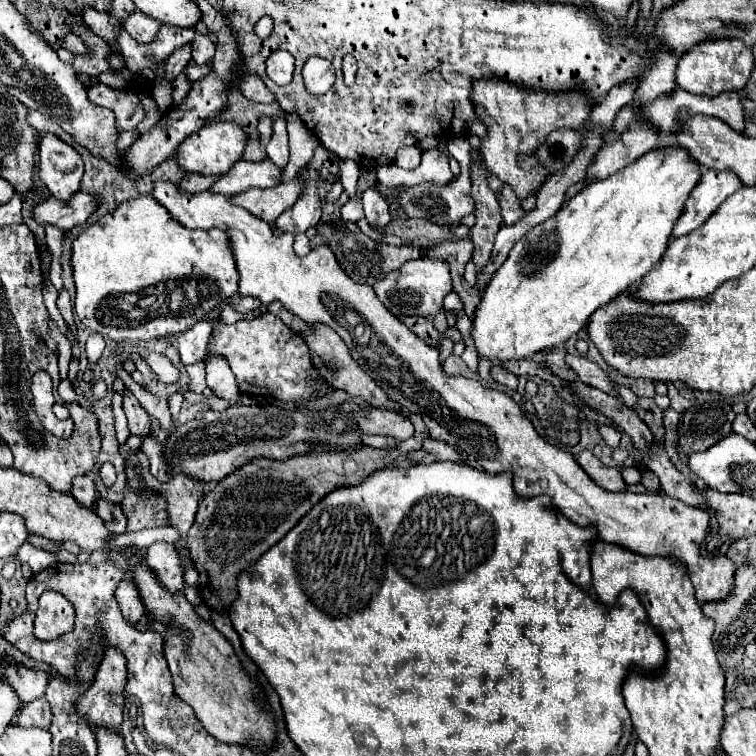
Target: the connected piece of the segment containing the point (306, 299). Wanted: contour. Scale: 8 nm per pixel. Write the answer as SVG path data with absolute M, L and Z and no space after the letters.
M154 181L152 183L152 197L168 209L168 213L184 227L188 229L212 229L220 227L228 231L230 245L236 257L236 265L240 271L240 295L254 295L262 301L262 305L268 305L272 301L280 301L288 311L298 315L308 325L312 323L324 323L332 327L346 347L350 349L350 355L354 361L394 399L406 415L418 413L422 415L426 427L430 429L430 435L438 441L456 445L468 453L468 459L474 467L480 467L490 473L504 473L512 471L514 475L514 489L522 497L534 497L534 495L550 495L554 499L554 505L566 515L570 521L586 527L588 523L596 525L600 539L608 543L616 543L620 547L626 547L632 553L640 555L660 555L660 557L674 557L682 561L688 567L690 581L696 589L696 599L700 603L708 601L720 601L724 599L734 581L736 563L728 559L726 555L716 557L704 557L700 553L700 547L706 541L706 529L710 525L710 513L702 511L698 507L692 507L680 499L672 499L668 495L652 495L652 493L630 493L630 491L606 491L598 487L576 463L574 455L566 453L560 447L550 445L546 439L542 439L530 419L522 413L522 409L508 397L506 393L500 393L496 389L484 389L480 381L466 379L466 377L448 377L438 361L438 349L426 345L420 337L416 337L398 317L390 315L390 311L380 303L376 293L370 285L360 285L352 281L342 267L338 265L334 253L328 247L316 247L306 257L298 257L290 243L290 233L284 233L282 237L272 235L270 223L254 217L242 207L232 205L224 195L214 191L204 193L188 193L178 187L178 183L172 181Z

